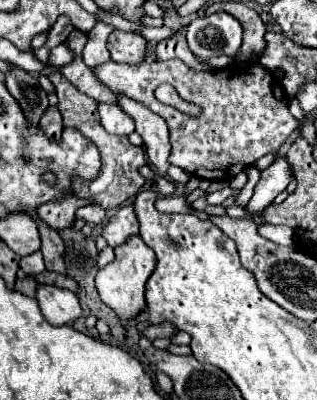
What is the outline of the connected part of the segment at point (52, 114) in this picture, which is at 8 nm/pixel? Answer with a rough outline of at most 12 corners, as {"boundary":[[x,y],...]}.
{"boundary":[[47,107],[41,129],[53,141],[61,139],[63,125],[57,107]]}

